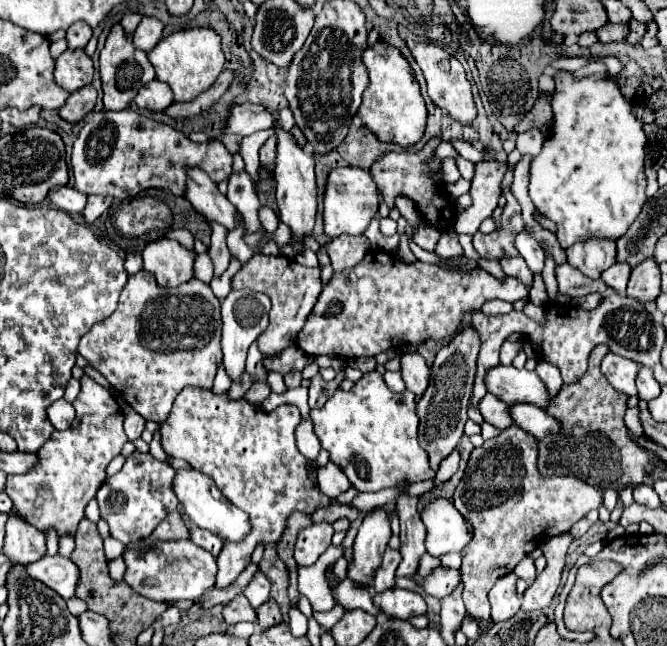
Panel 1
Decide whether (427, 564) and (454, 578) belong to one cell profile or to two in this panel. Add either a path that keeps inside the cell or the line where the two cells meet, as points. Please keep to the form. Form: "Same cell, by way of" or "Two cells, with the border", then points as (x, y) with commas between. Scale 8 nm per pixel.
Two cells, with the border (418, 572), (419, 575), (421, 575), (421, 577), (427, 577), (435, 569), (441, 566)

